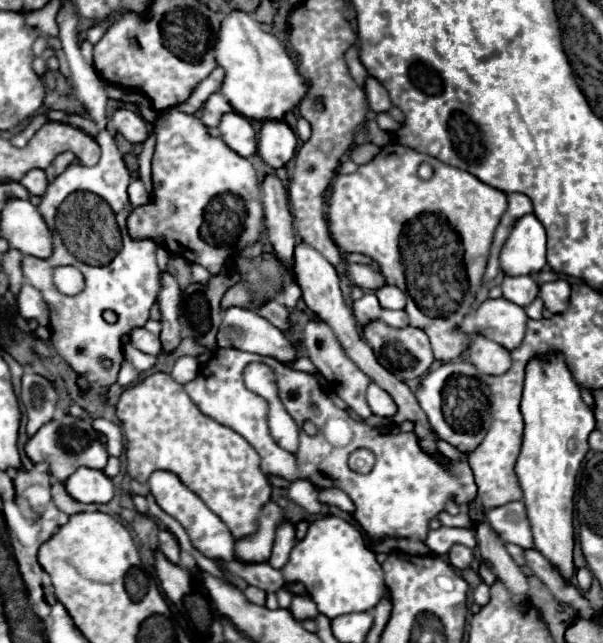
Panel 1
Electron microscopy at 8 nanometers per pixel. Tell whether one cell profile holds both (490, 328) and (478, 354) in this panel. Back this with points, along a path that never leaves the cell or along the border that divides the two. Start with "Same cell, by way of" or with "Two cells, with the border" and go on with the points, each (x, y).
Two cells, with the border (471, 337), (476, 334), (482, 334), (485, 338), (501, 344), (501, 346), (510, 351)

